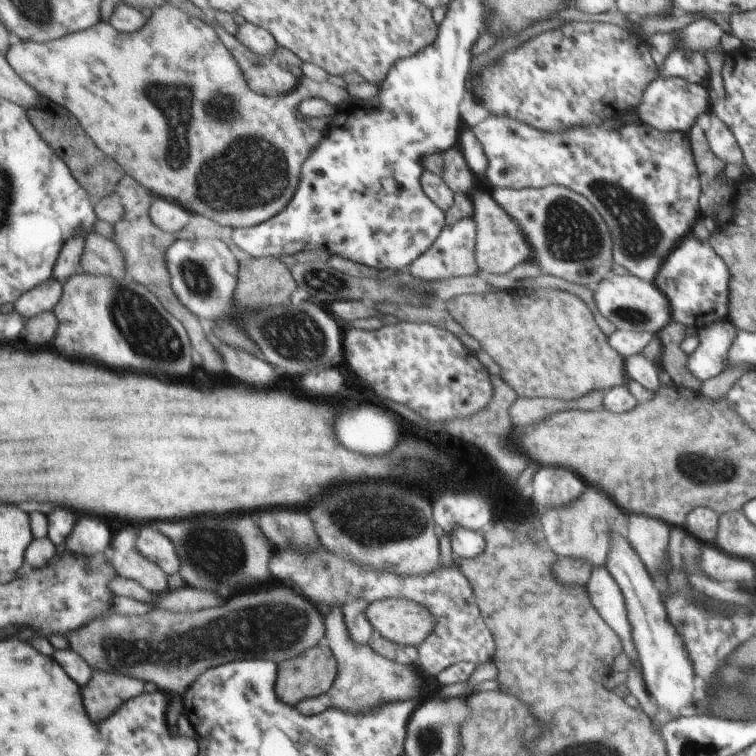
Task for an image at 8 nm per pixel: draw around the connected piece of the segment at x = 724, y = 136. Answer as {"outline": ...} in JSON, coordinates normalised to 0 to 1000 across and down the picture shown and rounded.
{"outline":[[[943,148],[933,149],[921,159],[931,172],[939,187],[942,201],[946,202],[958,217],[985,216],[983,201],[976,193],[974,181],[968,173]]]}

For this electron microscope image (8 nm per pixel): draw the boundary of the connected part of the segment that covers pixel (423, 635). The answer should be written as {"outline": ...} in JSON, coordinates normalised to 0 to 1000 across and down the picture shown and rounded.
{"outline":[[[538,791],[491,796],[483,811],[496,839],[534,856],[556,854],[578,828],[578,817],[561,800]]]}

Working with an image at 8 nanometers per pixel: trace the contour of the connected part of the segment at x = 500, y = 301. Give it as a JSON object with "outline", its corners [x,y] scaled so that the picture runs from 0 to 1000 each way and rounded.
{"outline":[[[677,382],[656,389],[607,390],[589,401],[589,413],[595,414],[616,439],[632,450],[638,459],[661,484],[663,500],[683,519],[696,526],[743,526],[758,530],[772,521],[825,509],[825,476],[806,454],[806,447],[788,431],[778,405],[759,389],[746,384]]]}

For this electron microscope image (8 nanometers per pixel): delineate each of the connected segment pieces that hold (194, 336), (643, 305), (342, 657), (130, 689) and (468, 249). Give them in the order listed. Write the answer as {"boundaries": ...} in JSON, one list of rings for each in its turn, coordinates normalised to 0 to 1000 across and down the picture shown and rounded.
{"boundaries":[[[[168,231],[160,238],[152,257],[159,259],[160,269],[165,272],[163,290],[151,296],[151,317],[163,331],[168,347],[169,368],[180,369],[185,376],[201,382],[201,386],[205,386],[206,392],[213,394],[217,405],[230,418],[237,419],[249,435],[249,439],[253,440],[253,448],[262,466],[262,471],[270,474],[270,481],[275,484],[275,489],[280,489],[283,495],[291,495],[294,492],[294,475],[284,464],[280,442],[275,430],[238,397],[238,393],[230,384],[228,376],[229,362],[222,349],[221,331],[234,316],[230,308],[216,306],[202,292],[200,278],[208,259],[175,231]]],[[[810,362],[784,381],[784,393],[796,418],[804,421],[816,435],[858,439],[869,444],[889,425],[888,401],[865,376],[847,366]]],[[[437,803],[426,816],[431,823],[431,843],[427,848],[443,864],[448,880],[447,897],[433,915],[438,926],[437,938],[450,938],[450,942],[476,947],[515,930],[548,927],[550,921],[557,925],[556,910],[561,905],[562,892],[558,892],[556,882],[503,866],[489,852],[472,851],[462,837],[450,803]]],[[[126,886],[123,898],[110,907],[111,931],[127,956],[144,951],[173,923],[193,915],[193,901],[155,889]]],[[[626,287],[608,290],[599,298],[587,300],[585,312],[567,329],[571,333],[566,333],[566,339],[556,339],[556,344],[550,344],[550,349],[545,349],[542,357],[546,365],[561,370],[582,370],[593,366],[632,364],[634,352],[628,337],[630,308],[630,292]]]]}

